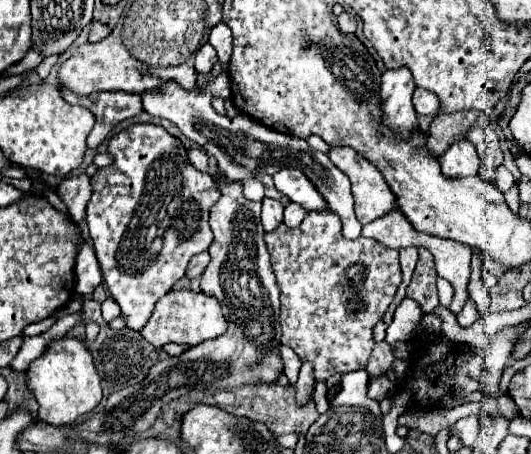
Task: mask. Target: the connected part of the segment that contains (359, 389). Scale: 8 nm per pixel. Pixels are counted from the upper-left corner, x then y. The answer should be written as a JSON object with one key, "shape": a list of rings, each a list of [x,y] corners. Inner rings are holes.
{"shape":[[[365,369],[343,375],[343,379],[341,379],[341,391],[331,401],[331,407],[361,405],[361,407],[367,407],[375,417],[381,417],[379,403],[367,397],[367,383],[369,383],[369,373]]]}

